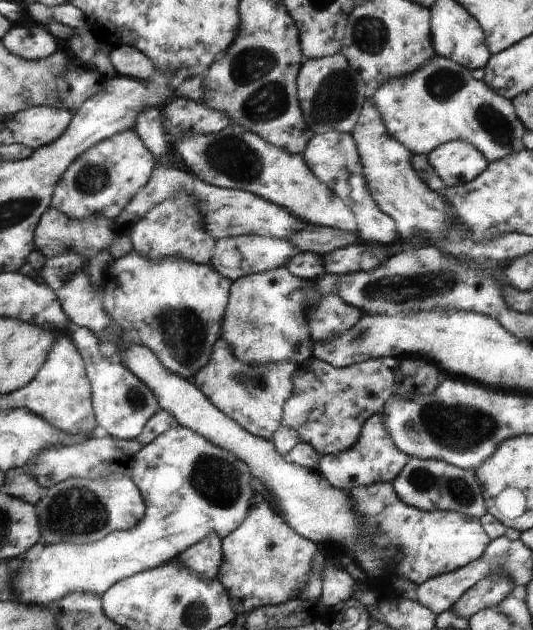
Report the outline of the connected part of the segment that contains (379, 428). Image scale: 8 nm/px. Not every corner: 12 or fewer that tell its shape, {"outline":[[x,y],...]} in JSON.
{"outline":[[380,412],[343,453],[322,456],[317,472],[349,493],[393,483],[411,457]]}

